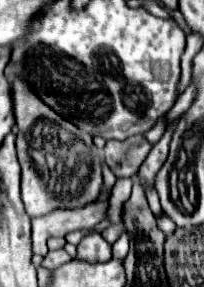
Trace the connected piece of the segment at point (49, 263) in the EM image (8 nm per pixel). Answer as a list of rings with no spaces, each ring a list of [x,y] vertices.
[[[54,250],[54,252],[48,252],[48,254],[44,256],[42,266],[44,266],[44,268],[48,268],[48,270],[54,270],[54,268],[58,268],[58,266],[66,264],[68,260],[70,260],[70,256],[68,256],[68,252],[66,252],[66,250]]]

